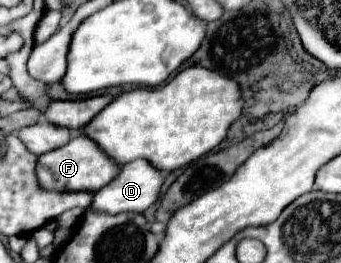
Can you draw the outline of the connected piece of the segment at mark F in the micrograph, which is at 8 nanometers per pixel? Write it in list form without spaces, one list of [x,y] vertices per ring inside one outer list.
[[[85,136],[71,138],[69,144],[47,152],[39,156],[37,160],[37,180],[41,182],[43,190],[85,190],[85,192],[95,192],[101,186],[109,184],[111,178],[115,178],[119,166],[109,160],[95,142],[91,142]]]

